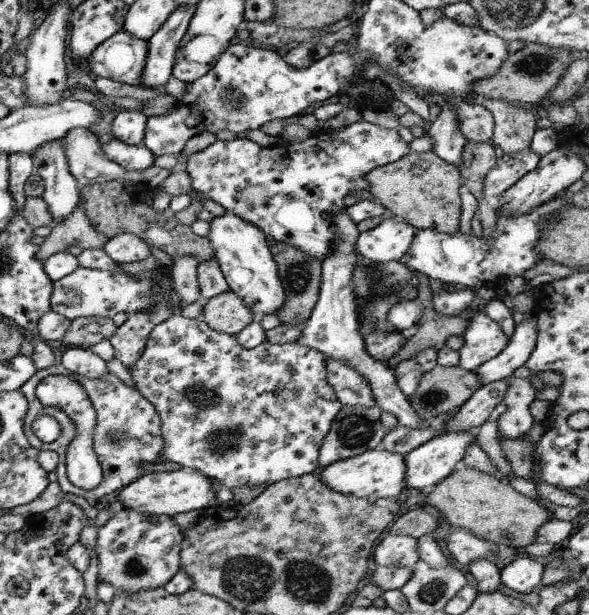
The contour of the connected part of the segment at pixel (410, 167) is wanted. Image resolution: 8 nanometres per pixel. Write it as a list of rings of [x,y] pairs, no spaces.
[[[431,150],[428,152],[409,152],[392,163],[371,169],[362,177],[368,183],[368,192],[378,200],[387,214],[406,221],[414,230],[430,229],[452,235],[459,230],[462,203],[459,189],[462,185],[459,169],[439,159]]]

